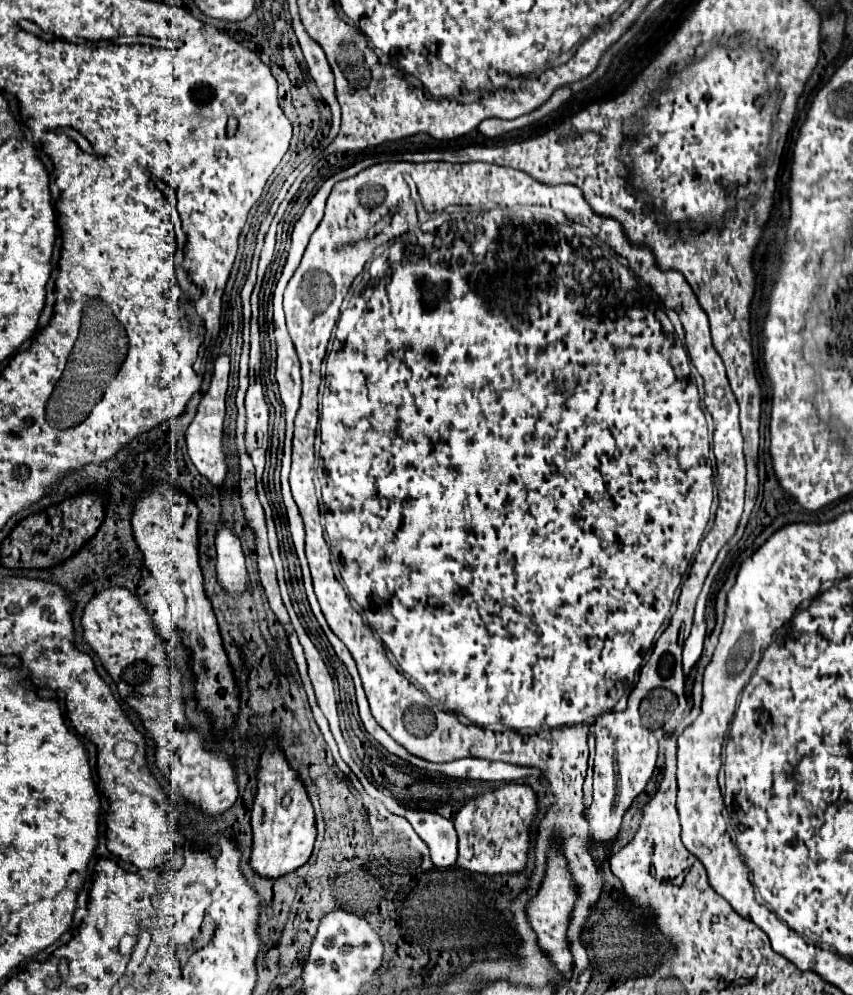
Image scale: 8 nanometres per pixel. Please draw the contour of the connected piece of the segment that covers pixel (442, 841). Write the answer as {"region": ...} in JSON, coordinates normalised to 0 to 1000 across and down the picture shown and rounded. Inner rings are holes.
{"region":[[[471,804],[462,806],[464,812],[460,812],[462,818],[474,820],[488,834],[492,842],[504,850],[506,866],[513,872],[525,872],[535,868],[537,862],[537,842],[530,824],[499,814],[483,814],[476,812]]]}

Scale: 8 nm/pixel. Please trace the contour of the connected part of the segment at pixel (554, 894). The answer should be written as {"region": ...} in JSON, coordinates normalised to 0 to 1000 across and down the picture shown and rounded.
{"region":[[[652,848],[652,852],[645,854],[642,858],[642,874],[640,874],[640,882],[635,886],[635,892],[631,896],[631,901],[619,909],[619,925],[624,929],[624,933],[628,935],[631,939],[631,949],[638,957],[642,957],[645,965],[654,971],[654,977],[666,983],[668,977],[671,977],[671,959],[668,959],[668,953],[666,953],[666,947],[664,947],[664,933],[666,933],[666,925],[668,925],[668,915],[673,911],[673,903],[675,903],[675,896],[673,896],[673,888],[671,888],[671,880],[668,880],[668,874],[664,870],[664,864]]]}

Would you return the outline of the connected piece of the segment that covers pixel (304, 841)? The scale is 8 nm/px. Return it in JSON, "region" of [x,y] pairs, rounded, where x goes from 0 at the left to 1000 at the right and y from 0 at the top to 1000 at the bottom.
{"region":[[[321,742],[314,744],[314,750],[307,756],[305,764],[302,798],[295,812],[295,840],[293,870],[300,878],[317,884],[324,884],[352,872],[363,862],[370,844],[366,806],[361,804],[349,778],[338,770],[335,760],[328,756]]]}

